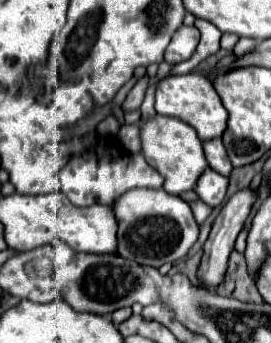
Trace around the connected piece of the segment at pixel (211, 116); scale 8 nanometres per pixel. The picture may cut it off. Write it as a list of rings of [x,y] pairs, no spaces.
[[[182,74],[182,76],[168,76],[158,84],[156,90],[156,112],[162,116],[174,116],[190,124],[198,136],[206,140],[222,138],[226,126],[228,126],[228,112],[220,102],[220,96],[212,82],[202,74]]]

